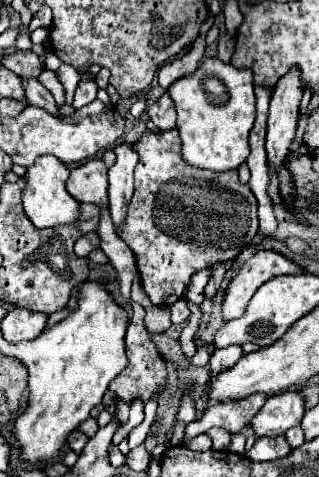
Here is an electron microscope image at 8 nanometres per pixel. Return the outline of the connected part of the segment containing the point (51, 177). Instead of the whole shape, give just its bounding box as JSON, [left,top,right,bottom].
[23,155,81,229]

